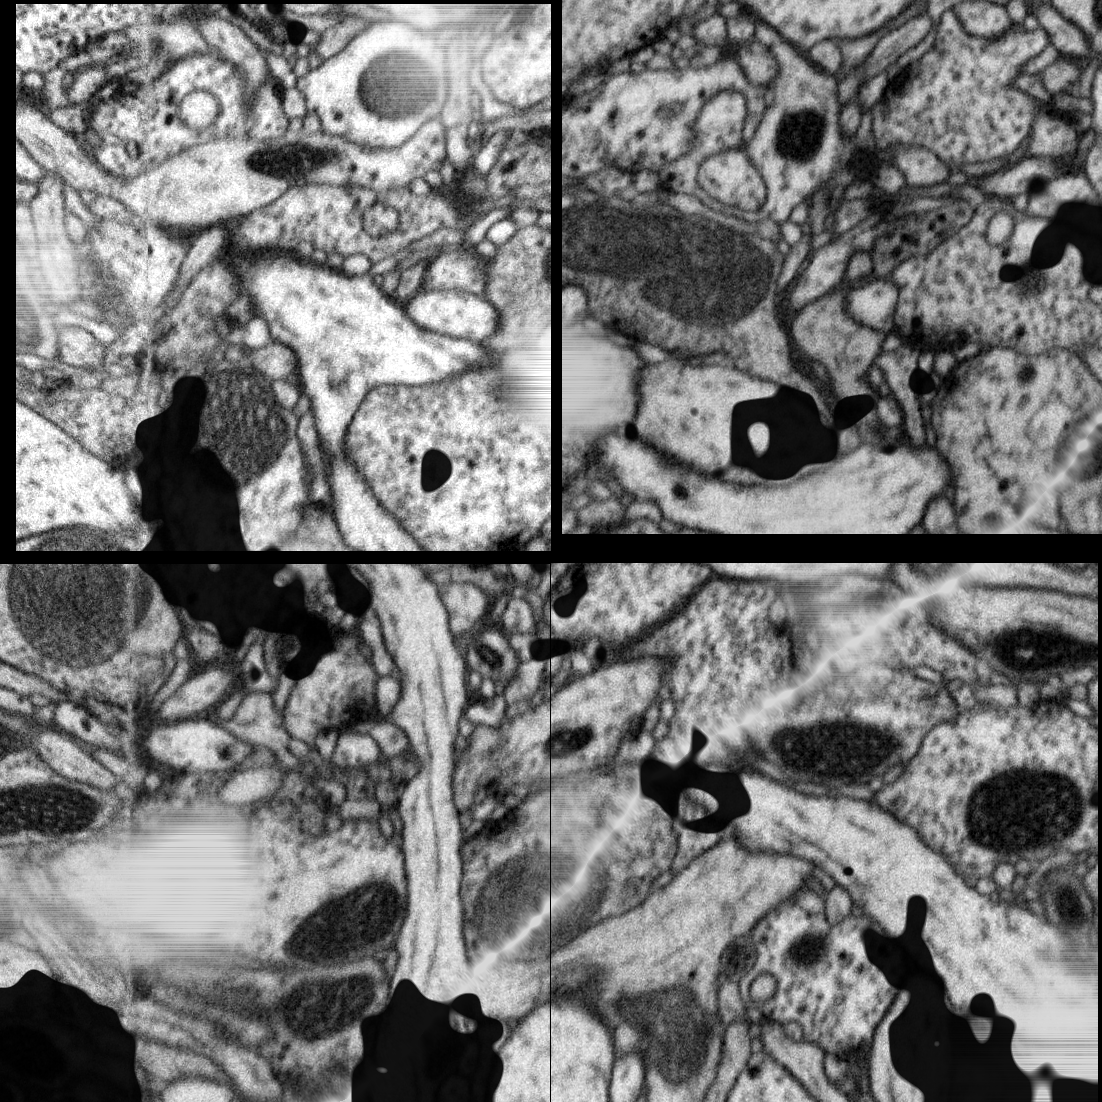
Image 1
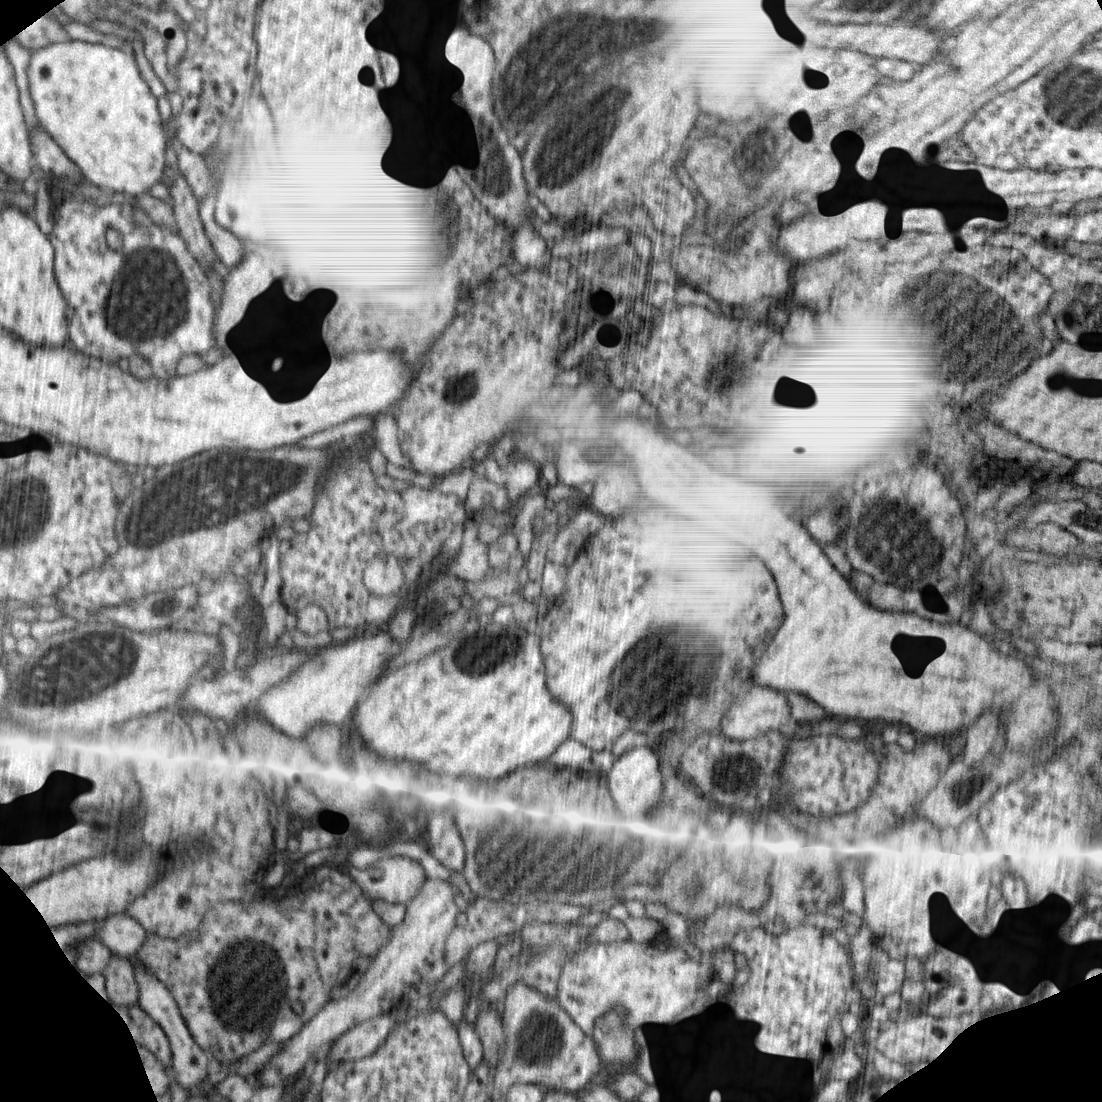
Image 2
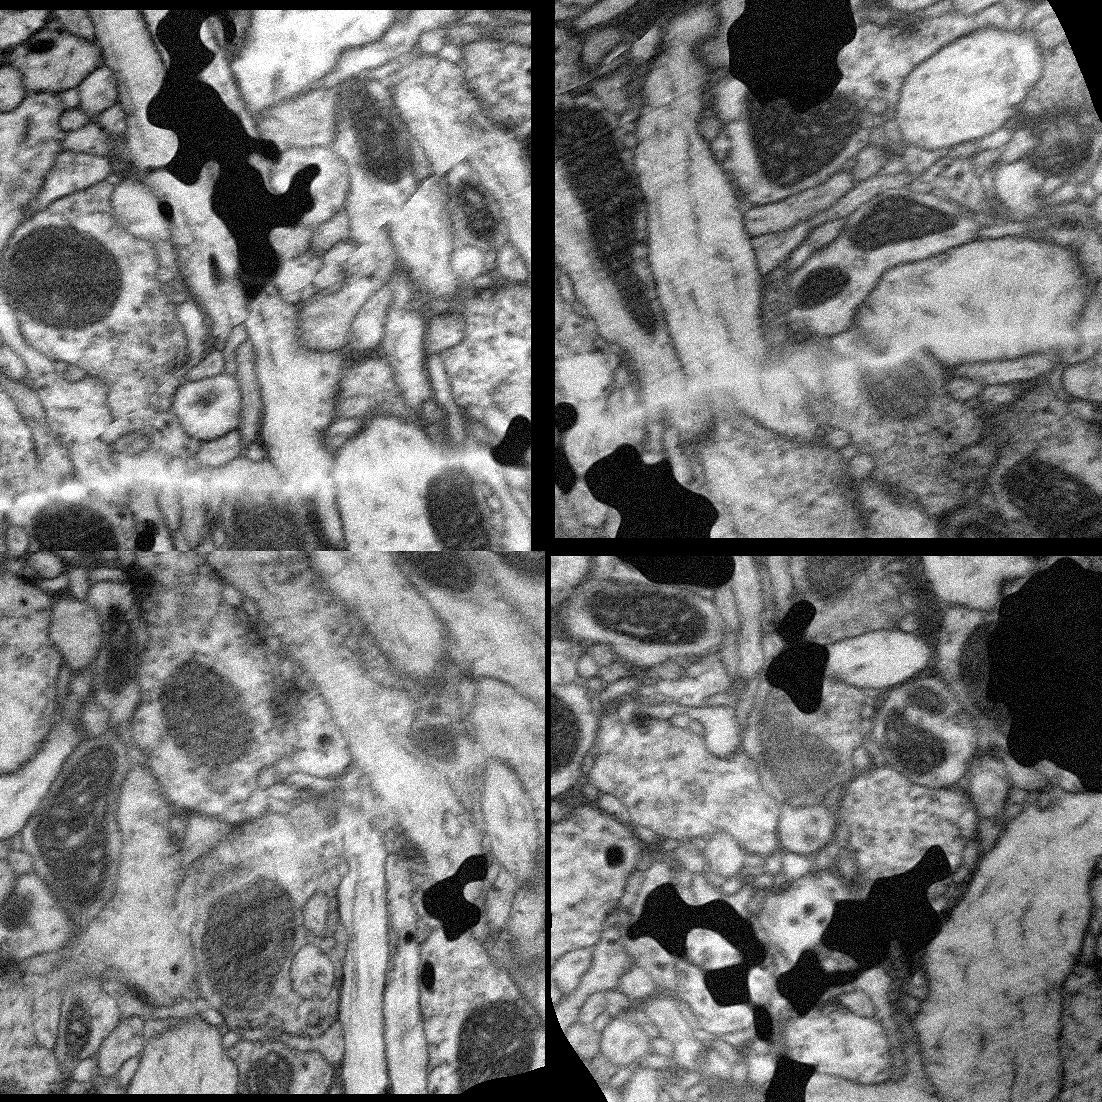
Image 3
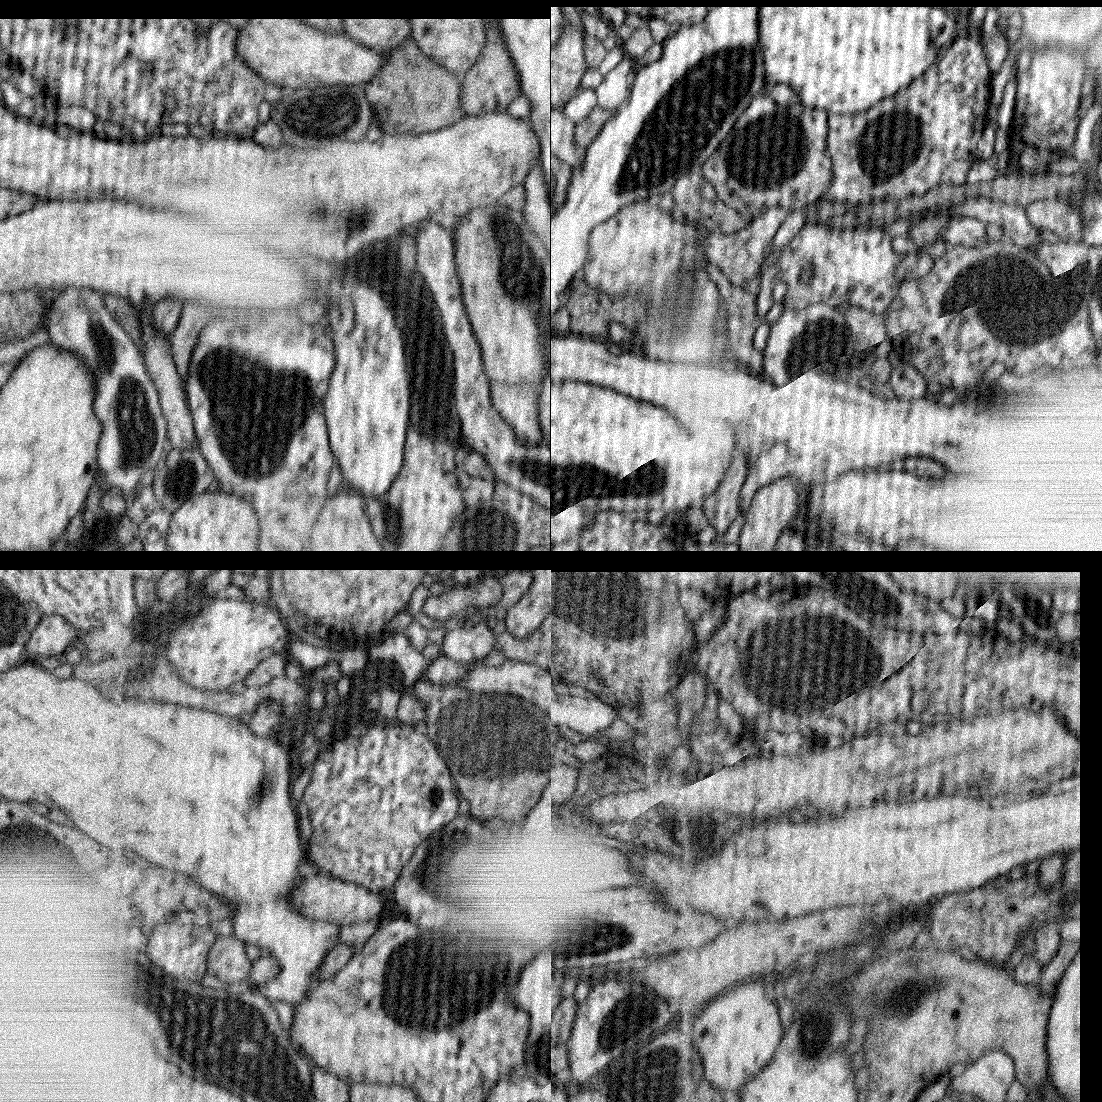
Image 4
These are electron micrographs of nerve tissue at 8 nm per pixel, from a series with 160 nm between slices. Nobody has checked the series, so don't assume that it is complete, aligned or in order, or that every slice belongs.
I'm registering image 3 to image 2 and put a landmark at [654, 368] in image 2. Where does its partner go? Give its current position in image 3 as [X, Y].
[205, 637]

